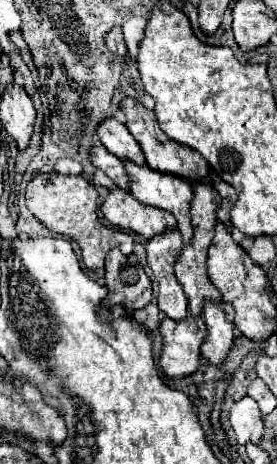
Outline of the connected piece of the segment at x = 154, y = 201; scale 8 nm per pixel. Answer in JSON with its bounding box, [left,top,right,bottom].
[123,162,191,242]

